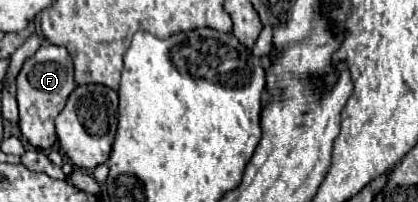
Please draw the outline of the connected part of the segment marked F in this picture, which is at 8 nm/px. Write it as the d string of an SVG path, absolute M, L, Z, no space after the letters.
M42 45L20 69L16 75L16 99L20 109L20 131L24 139L36 149L50 149L56 141L54 117L64 109L66 99L76 89L74 83L74 67L72 57L64 47L58 45Z

